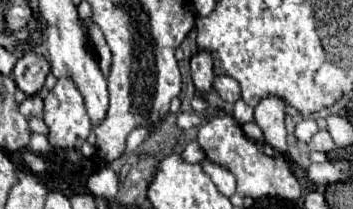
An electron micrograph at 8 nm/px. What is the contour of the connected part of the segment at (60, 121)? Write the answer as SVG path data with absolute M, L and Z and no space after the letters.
M59 78L49 98L45 98L45 124L49 126L49 142L55 148L81 146L91 134L83 96L75 90L71 78Z

